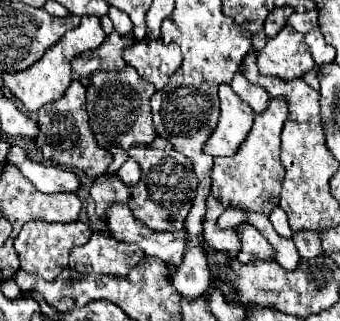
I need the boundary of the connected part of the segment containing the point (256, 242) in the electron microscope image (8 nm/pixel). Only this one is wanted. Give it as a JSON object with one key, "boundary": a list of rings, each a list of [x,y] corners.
{"boundary":[[[249,223],[237,225],[237,235],[241,235],[241,255],[237,255],[239,263],[249,263],[253,259],[273,257],[273,249],[267,239]]]}

